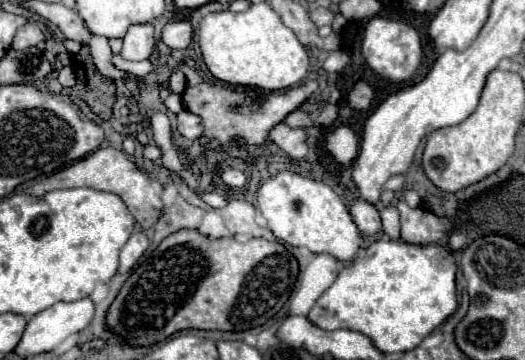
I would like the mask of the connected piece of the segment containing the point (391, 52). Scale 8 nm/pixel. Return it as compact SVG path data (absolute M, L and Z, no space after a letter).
M373 17L369 19L363 35L361 53L367 61L367 65L379 73L381 77L393 79L393 81L407 81L419 67L423 56L421 39L418 31L403 21Z

